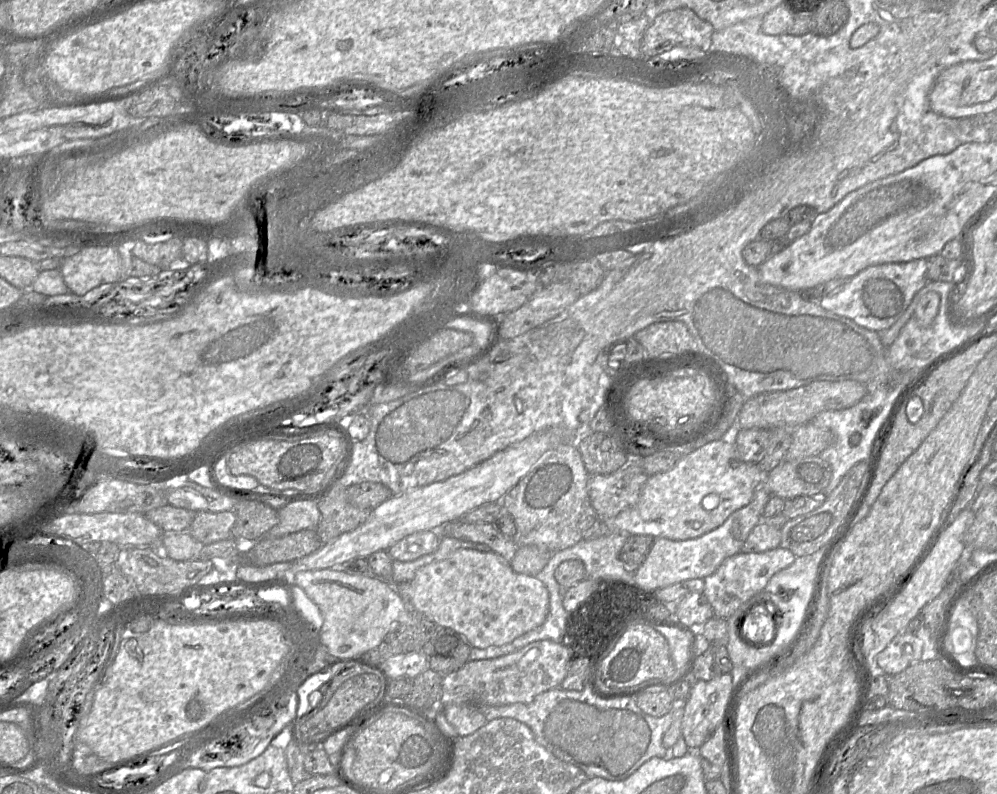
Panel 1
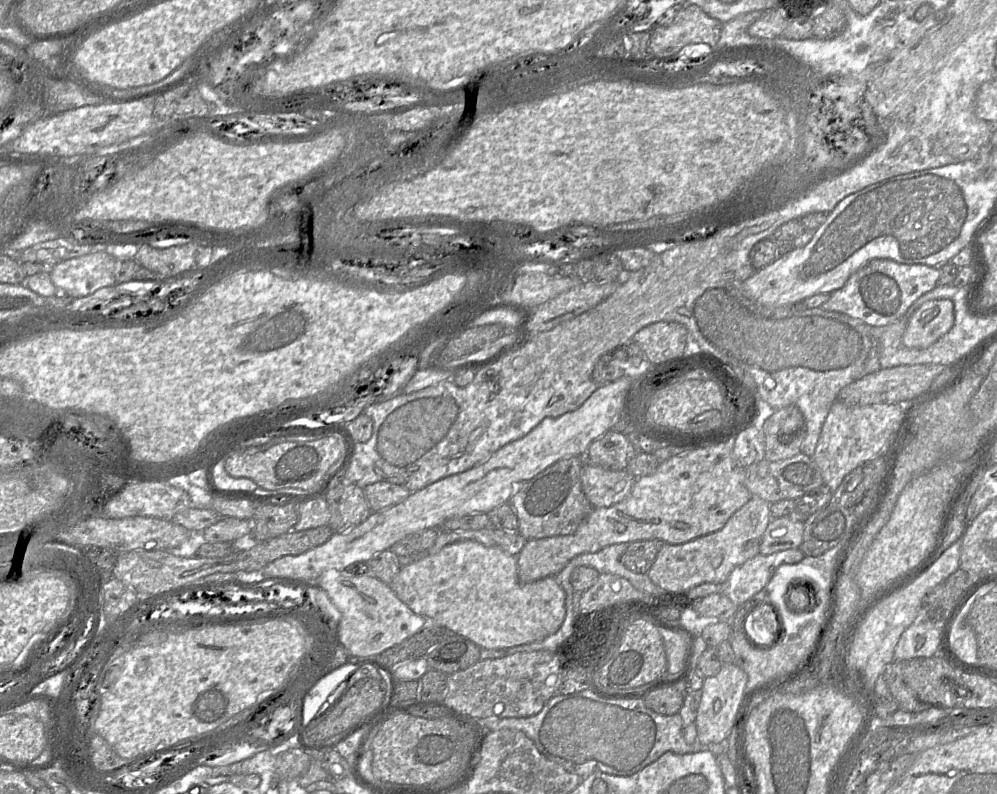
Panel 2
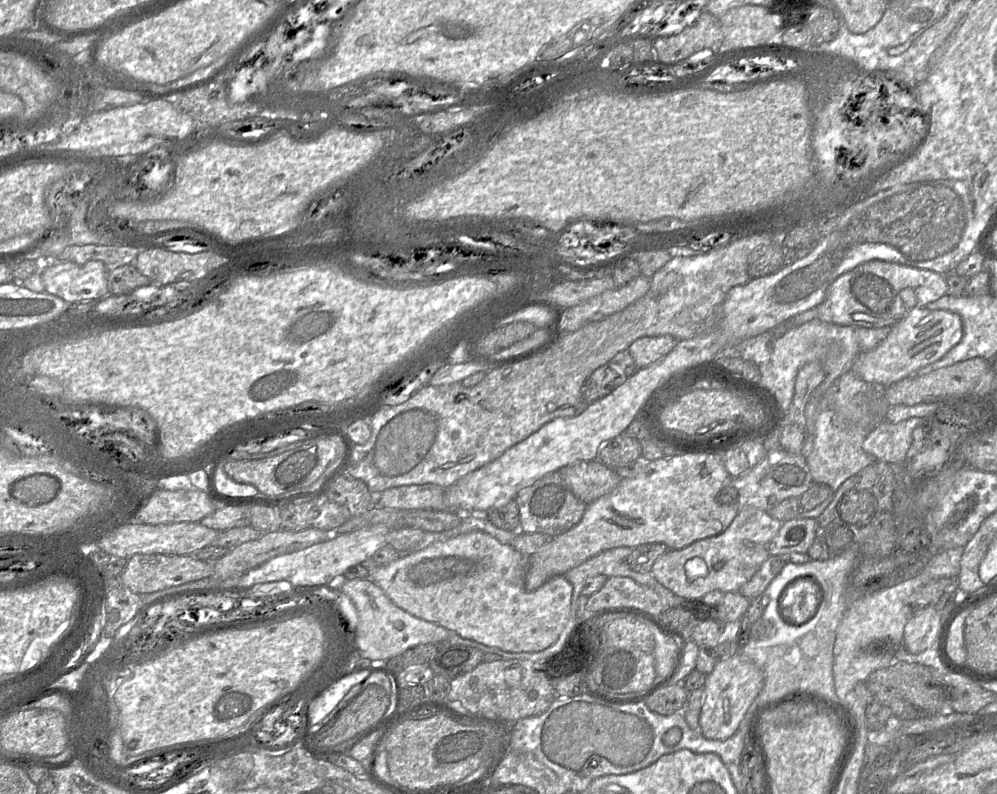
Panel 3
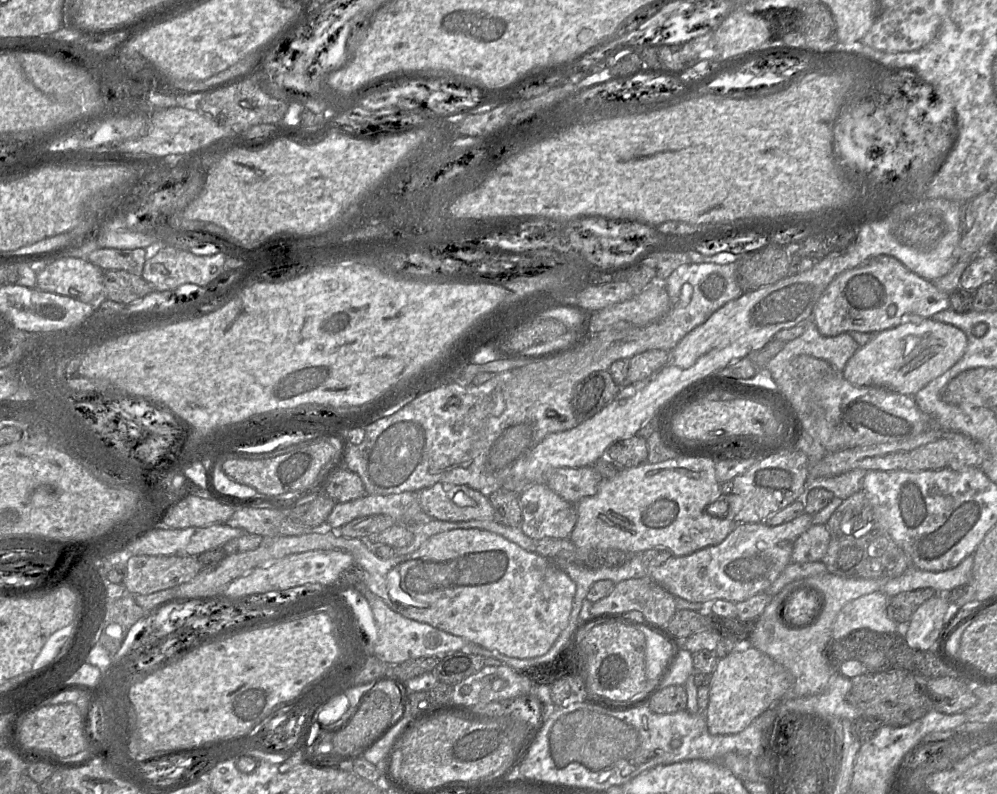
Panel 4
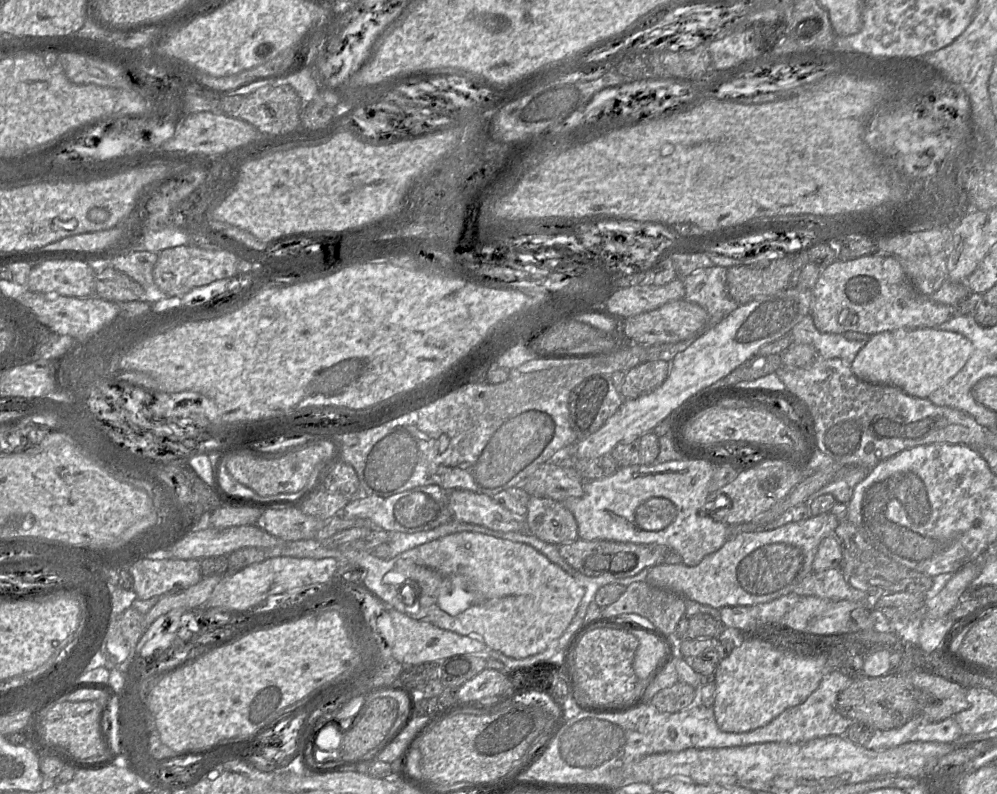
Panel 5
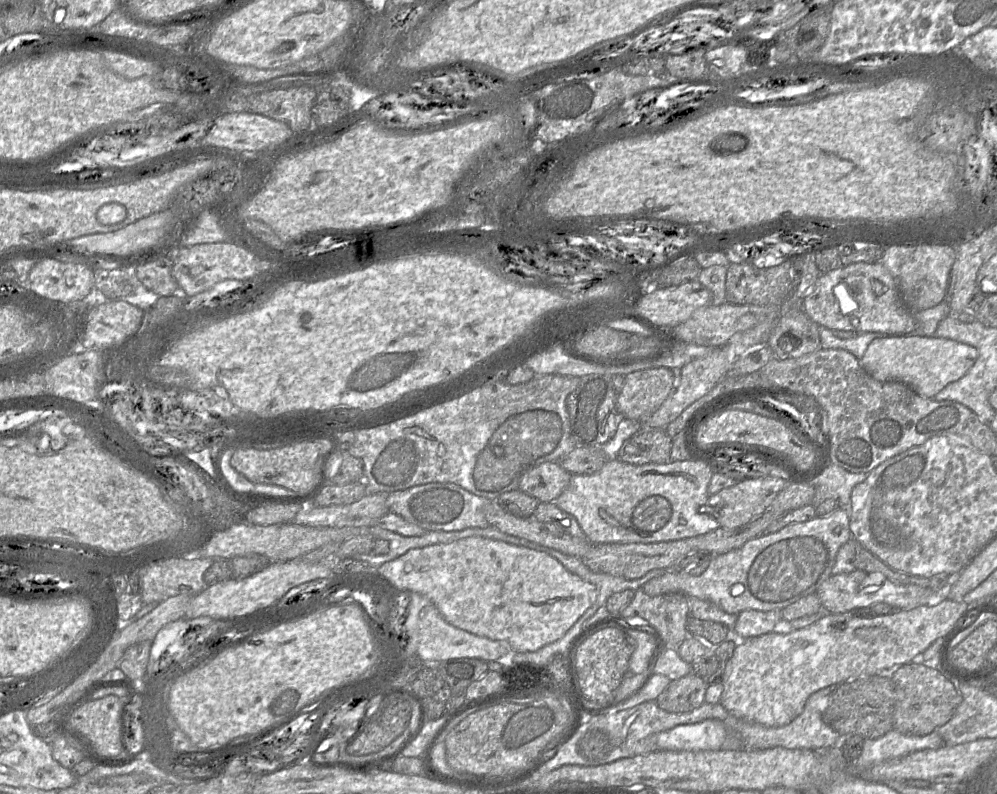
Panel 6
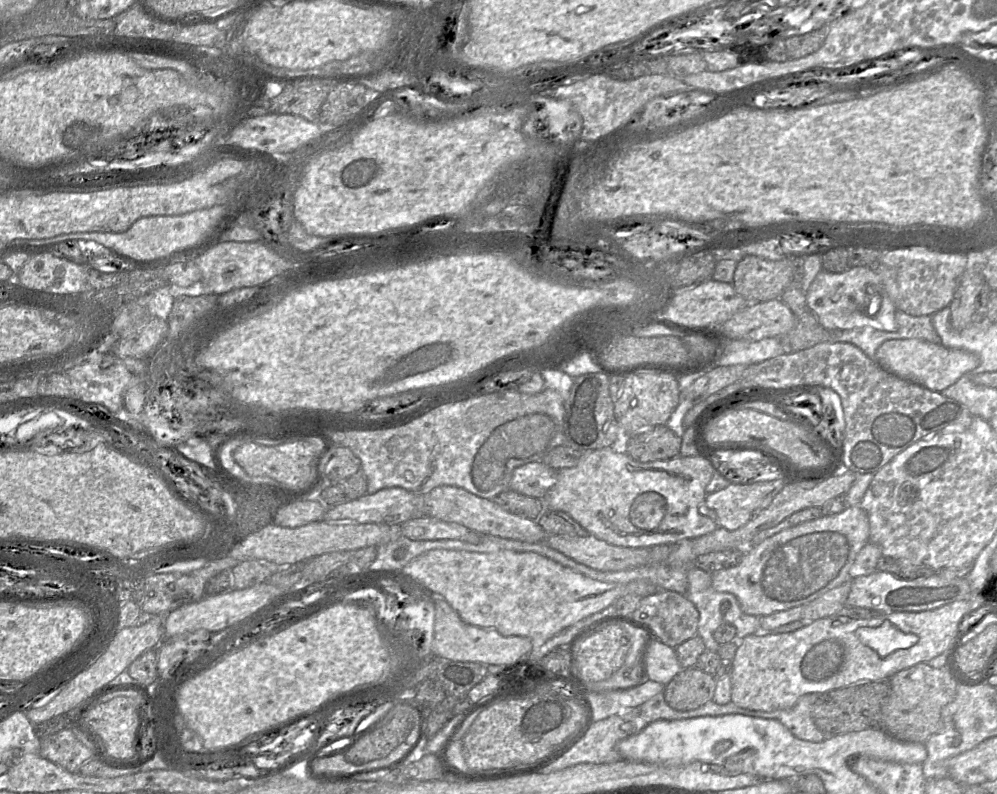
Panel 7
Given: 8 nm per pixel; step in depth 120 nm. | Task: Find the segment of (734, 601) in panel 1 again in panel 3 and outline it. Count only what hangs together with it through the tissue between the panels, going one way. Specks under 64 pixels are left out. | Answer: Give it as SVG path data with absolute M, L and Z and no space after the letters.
M807 553L770 556L760 566L753 577L739 589L739 593L749 600L754 600L766 590L771 581L780 573L786 564L804 564L810 560Z

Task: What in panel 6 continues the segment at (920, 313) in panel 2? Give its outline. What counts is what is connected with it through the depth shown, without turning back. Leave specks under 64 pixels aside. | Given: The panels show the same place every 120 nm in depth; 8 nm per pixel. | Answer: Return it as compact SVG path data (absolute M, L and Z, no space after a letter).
M894 335L874 339L860 359L861 367L878 381L900 381L925 398L934 398L948 384L962 378L978 358L976 348L936 336Z

